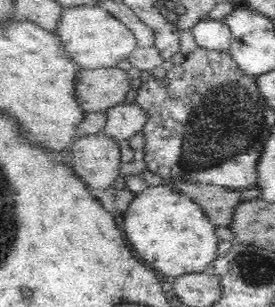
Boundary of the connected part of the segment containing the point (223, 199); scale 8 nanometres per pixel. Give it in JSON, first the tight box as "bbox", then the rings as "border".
{"bbox":[165,180,247,229],"border":[[[165,180],[165,183],[181,188],[185,194],[208,211],[209,218],[213,222],[230,229],[236,222],[237,209],[241,203],[247,201],[243,189],[210,184],[170,183],[168,180]]]}

